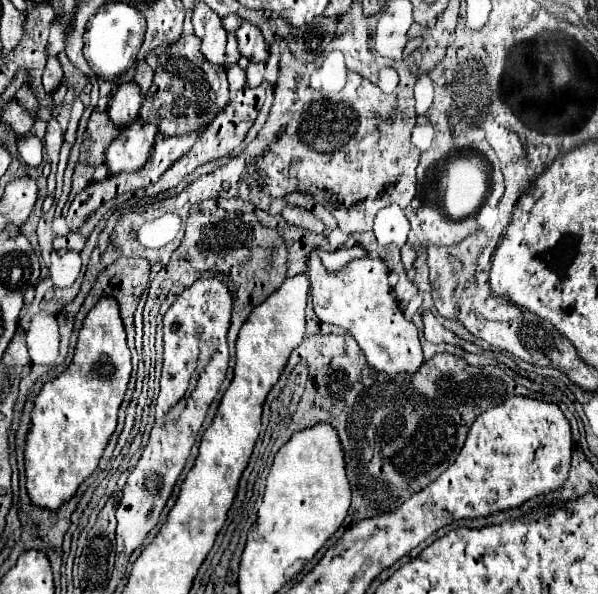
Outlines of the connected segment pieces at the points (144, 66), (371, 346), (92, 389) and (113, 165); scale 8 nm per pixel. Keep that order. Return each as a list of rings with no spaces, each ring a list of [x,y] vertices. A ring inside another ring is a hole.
[[[139,60],[137,62],[137,68],[135,68],[135,82],[141,86],[141,92],[145,94],[147,88],[151,86],[151,80],[153,80],[153,70],[151,66],[147,64],[147,60]]]
[[[313,248],[307,256],[307,268],[309,268],[309,282],[311,282],[311,298],[315,306],[315,314],[325,324],[341,326],[343,330],[351,332],[351,336],[357,340],[361,350],[367,356],[367,362],[389,376],[407,372],[415,374],[419,364],[423,364],[423,352],[419,344],[419,332],[413,322],[409,322],[397,300],[391,294],[391,286],[387,282],[389,268],[387,264],[377,256],[365,256],[351,260],[345,268],[339,272],[329,272],[317,250]]]
[[[103,296],[85,316],[71,364],[55,380],[49,380],[41,386],[41,392],[37,394],[33,404],[31,428],[25,438],[25,486],[35,506],[57,510],[63,502],[73,498],[79,484],[97,468],[109,436],[115,430],[117,410],[123,402],[129,376],[131,354],[125,340],[123,320],[119,316],[119,304],[111,296]]]
[[[135,118],[129,126],[121,128],[119,136],[105,152],[109,174],[137,172],[147,162],[155,136],[157,124],[147,124],[141,118]]]

